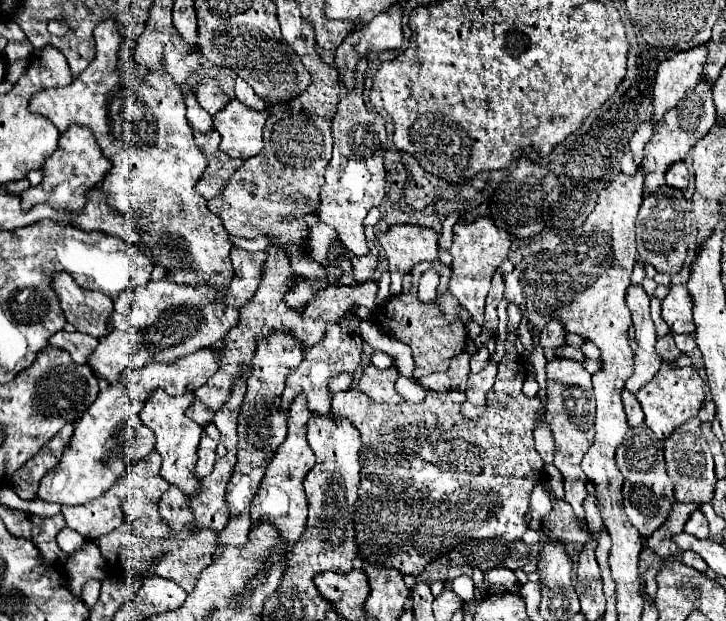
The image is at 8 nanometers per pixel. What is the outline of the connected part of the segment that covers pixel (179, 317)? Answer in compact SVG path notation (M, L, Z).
M234 247L234 279L224 289L210 287L208 283L200 283L196 287L178 285L170 275L148 281L144 287L126 289L114 301L114 313L110 319L112 331L108 337L100 339L98 351L90 355L90 367L112 383L122 371L140 369L150 359L172 363L182 355L216 345L238 323L240 309L254 297L262 279L264 263L266 251L248 253Z

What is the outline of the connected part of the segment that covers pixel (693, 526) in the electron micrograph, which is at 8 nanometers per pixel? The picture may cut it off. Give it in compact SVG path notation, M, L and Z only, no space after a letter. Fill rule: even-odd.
M694 511L694 513L690 515L684 531L690 533L690 535L694 535L694 537L698 537L698 539L706 539L706 537L708 537L708 521L706 521L706 517L702 515L702 511Z

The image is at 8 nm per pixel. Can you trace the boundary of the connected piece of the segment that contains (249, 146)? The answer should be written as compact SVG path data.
M232 99L218 115L214 115L214 129L222 135L220 151L236 159L248 159L263 149L264 123L268 109L256 111Z

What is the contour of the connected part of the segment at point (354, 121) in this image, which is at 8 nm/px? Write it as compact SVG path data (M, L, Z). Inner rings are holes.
M346 101L338 103L336 115L332 117L332 137L334 153L332 161L326 167L326 183L320 191L320 211L318 217L326 225L338 231L344 247L354 255L366 255L368 245L364 237L364 217L370 207L380 205L386 191L386 171L384 171L384 149L386 149L386 119L374 107L368 107L364 101Z

